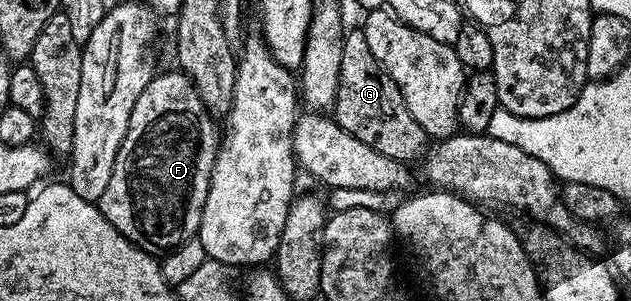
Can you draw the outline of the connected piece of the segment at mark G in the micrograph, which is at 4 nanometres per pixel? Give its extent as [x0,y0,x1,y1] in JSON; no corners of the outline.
[334,29,430,160]

